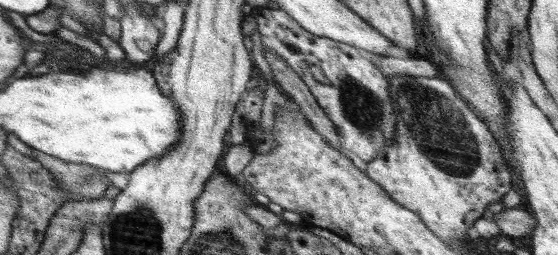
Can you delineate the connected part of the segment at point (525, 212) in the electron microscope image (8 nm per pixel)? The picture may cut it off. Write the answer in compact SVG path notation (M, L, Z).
M526 206L505 209L501 213L488 214L505 236L525 237L536 228L536 220Z

